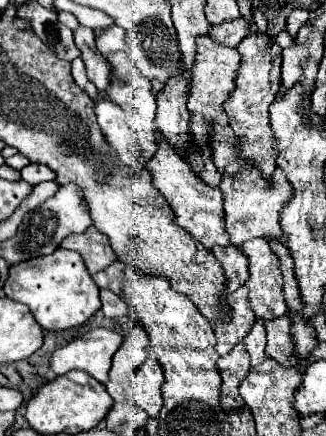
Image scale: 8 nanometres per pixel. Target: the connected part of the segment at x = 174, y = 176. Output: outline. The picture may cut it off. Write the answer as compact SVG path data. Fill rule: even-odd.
M158 133L158 149L154 153L154 159L146 163L146 169L152 175L154 187L164 195L164 199L170 203L172 211L176 213L176 225L184 227L194 239L198 239L206 249L212 249L214 245L230 245L228 233L224 229L224 211L222 211L222 193L220 189L212 189L202 185L192 173L192 169L170 149L170 143Z

